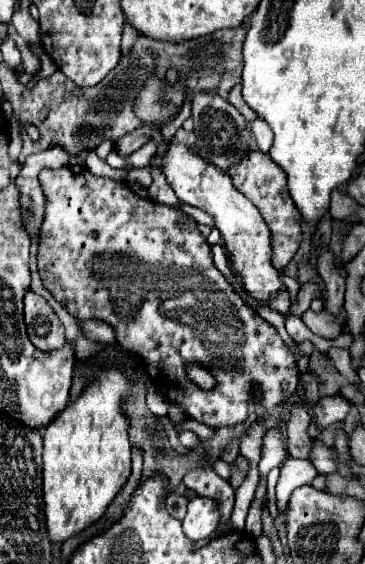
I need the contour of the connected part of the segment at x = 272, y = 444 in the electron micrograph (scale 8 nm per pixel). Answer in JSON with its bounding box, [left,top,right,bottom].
[259,428,285,480]

